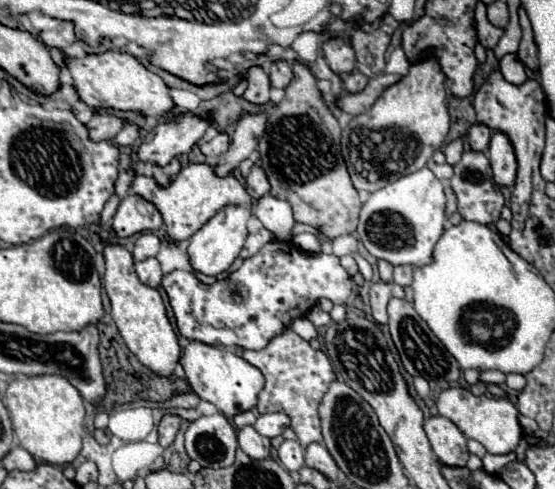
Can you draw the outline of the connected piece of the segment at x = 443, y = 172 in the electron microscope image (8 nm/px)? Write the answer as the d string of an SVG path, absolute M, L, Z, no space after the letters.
M432 161L429 163L428 167L440 180L449 180L451 176L453 176L453 167L447 163L437 164Z

